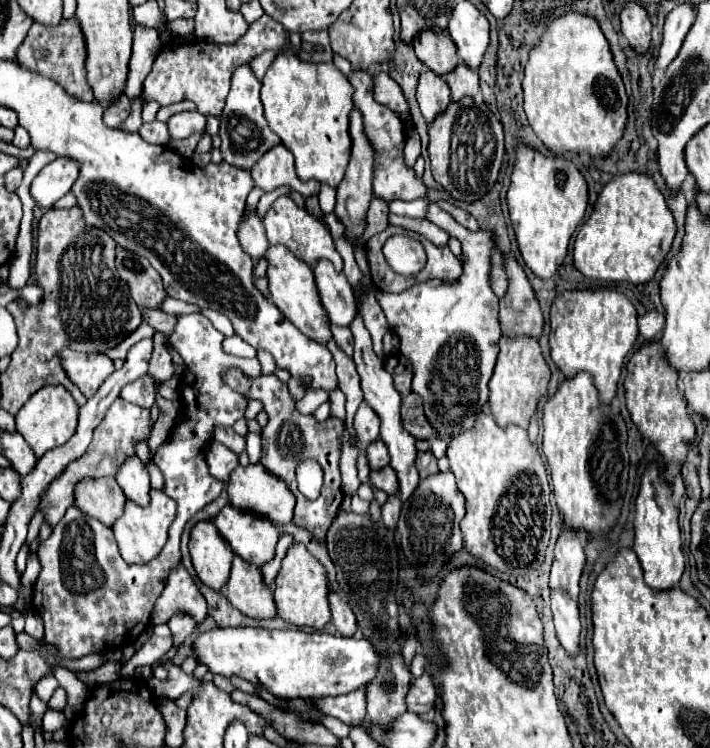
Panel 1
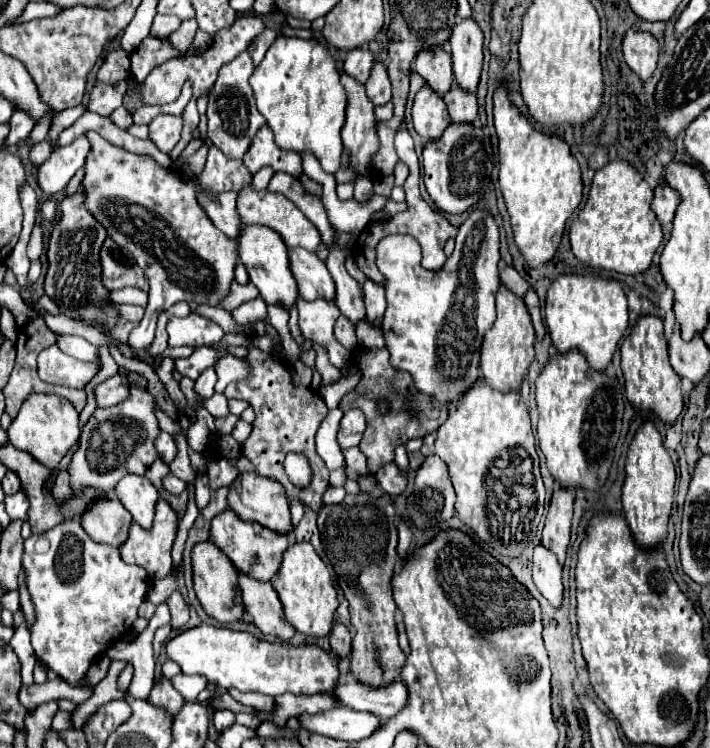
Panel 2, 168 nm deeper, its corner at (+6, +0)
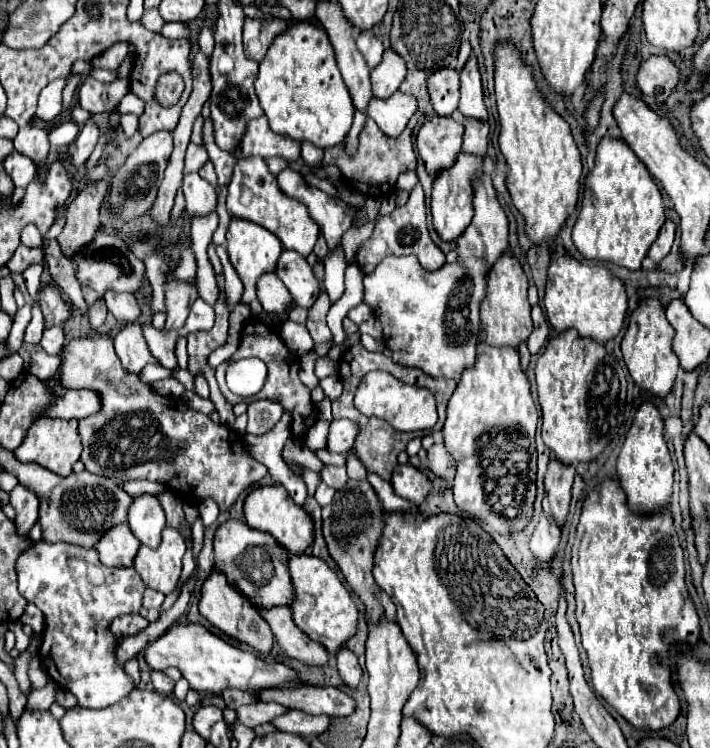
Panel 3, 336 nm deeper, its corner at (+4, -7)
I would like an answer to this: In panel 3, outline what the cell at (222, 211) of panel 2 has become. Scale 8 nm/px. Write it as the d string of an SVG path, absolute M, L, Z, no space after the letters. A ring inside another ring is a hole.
M190 172L182 180L182 192L186 198L186 210L194 216L206 216L216 210L216 190L200 178L198 172Z

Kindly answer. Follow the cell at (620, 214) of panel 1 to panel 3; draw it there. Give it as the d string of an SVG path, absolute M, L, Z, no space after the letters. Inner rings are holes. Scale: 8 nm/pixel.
M610 136L602 138L596 148L594 168L584 180L582 206L572 228L576 248L590 260L612 262L628 270L638 270L666 220L664 212L666 206L654 178L630 146Z

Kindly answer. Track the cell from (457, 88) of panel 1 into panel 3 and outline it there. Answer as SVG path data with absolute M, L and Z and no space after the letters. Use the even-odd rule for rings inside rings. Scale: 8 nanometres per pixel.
M464 118L464 146L462 150L468 154L476 154L486 158L486 150L488 150L488 124L486 122L470 122L470 118Z

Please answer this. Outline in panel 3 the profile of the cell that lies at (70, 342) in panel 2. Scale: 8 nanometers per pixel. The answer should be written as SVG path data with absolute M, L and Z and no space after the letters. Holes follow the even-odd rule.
M52 326L52 328L46 328L44 330L44 336L40 340L42 348L48 352L48 354L58 354L62 350L62 346L66 344L66 338L64 338L64 330L62 326Z

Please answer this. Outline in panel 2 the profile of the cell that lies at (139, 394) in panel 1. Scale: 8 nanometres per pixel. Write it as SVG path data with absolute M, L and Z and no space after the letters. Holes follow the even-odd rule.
M114 375L96 387L98 407L112 407L130 397L130 383L122 375Z

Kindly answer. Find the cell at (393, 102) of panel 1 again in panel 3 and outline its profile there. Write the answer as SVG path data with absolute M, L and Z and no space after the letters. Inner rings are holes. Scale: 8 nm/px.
M392 48L384 50L382 62L372 70L372 94L390 98L406 78L406 62Z

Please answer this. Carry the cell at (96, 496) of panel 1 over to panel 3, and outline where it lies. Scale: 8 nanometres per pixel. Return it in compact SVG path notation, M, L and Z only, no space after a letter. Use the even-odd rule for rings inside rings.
M116 526L96 546L96 550L100 554L100 562L104 566L112 566L112 568L132 566L134 558L138 554L138 548L140 548L140 542L138 542L138 538L134 538L134 534L130 532L128 526Z

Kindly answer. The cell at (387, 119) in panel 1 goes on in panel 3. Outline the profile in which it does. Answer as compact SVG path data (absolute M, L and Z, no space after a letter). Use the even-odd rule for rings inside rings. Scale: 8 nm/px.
M362 30L356 38L356 44L358 44L358 50L364 54L368 66L370 68L378 66L384 48L382 48L382 40L374 34L374 30Z

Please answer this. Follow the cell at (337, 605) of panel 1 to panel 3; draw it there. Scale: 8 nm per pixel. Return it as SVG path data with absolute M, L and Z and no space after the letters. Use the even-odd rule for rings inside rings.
M342 648L336 654L336 664L338 664L338 672L340 672L344 684L348 688L356 690L360 684L360 678L362 678L362 668L358 664L358 658L354 658L354 654L350 654L350 650Z

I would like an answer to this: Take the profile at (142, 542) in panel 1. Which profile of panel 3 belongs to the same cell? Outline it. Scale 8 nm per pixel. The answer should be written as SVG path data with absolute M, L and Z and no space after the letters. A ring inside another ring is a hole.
M166 528L162 532L162 544L158 550L140 546L138 556L134 558L134 570L140 574L148 588L170 594L180 582L184 550L184 538L176 530Z

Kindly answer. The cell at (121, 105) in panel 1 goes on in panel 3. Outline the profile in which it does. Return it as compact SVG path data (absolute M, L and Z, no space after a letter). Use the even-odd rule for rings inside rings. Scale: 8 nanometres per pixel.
M86 76L78 86L78 102L90 114L100 114L116 108L128 90L128 80L114 80L110 84L102 84L92 76Z

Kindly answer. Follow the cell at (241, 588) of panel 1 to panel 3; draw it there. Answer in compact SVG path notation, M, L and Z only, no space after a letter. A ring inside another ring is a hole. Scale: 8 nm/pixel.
M276 606L274 610L260 610L270 624L280 650L308 666L328 664L328 652L320 642L310 640L292 620L292 610L288 606Z

